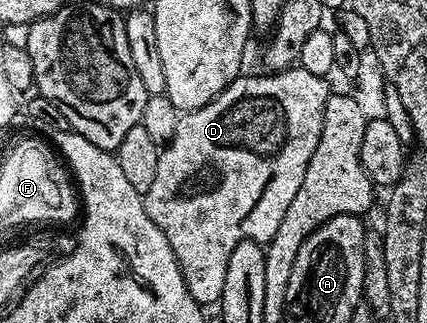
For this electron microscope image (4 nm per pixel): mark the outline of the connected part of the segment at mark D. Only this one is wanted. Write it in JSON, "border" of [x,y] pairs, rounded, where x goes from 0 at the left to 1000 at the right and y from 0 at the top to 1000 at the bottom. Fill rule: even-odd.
{"border":[[[689,201],[674,220],[609,229],[567,229],[543,257],[534,257],[485,325],[426,353],[419,387],[410,399],[410,424],[396,443],[384,446],[372,486],[372,523],[363,533],[363,563],[354,570],[354,585],[344,585],[335,610],[340,672],[377,712],[382,734],[391,734],[396,771],[410,783],[415,799],[415,830],[429,845],[433,904],[447,907],[454,938],[515,941],[522,870],[532,870],[532,808],[541,808],[541,780],[550,774],[550,759],[560,759],[571,740],[628,759],[635,734],[644,734],[644,709],[653,709],[653,684],[663,684],[663,659],[672,659],[672,635],[681,635],[691,598],[700,598],[700,573],[710,573],[710,536],[719,536],[719,498],[728,498],[728,474],[738,474],[738,449],[747,449],[747,424],[756,399],[756,337],[775,291],[768,257],[773,248],[759,232],[719,226],[719,214],[710,214],[703,201]]]}

